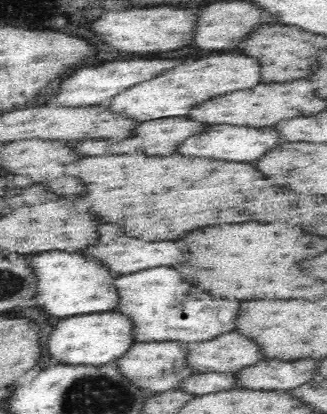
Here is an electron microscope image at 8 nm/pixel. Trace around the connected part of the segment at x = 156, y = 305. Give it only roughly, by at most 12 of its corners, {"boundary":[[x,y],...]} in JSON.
{"boundary":[[170,268],[115,276],[132,342],[189,345],[230,332],[238,302]]}

